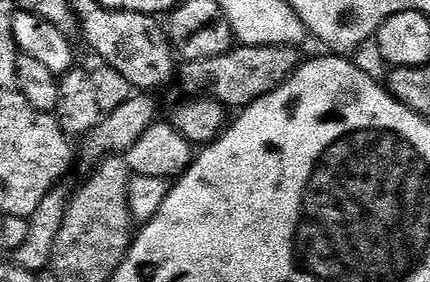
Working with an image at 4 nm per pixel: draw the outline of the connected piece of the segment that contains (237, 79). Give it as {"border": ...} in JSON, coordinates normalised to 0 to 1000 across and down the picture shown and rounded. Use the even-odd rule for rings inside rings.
{"border":[[[542,160],[540,174],[512,199],[488,199],[479,213],[451,213],[449,220],[428,220],[416,238],[419,291],[440,323],[447,340],[481,340],[512,362],[526,383],[565,383],[598,362],[609,340],[619,340],[628,323],[647,316],[663,284],[702,230],[700,181],[684,163],[560,163]]]}

